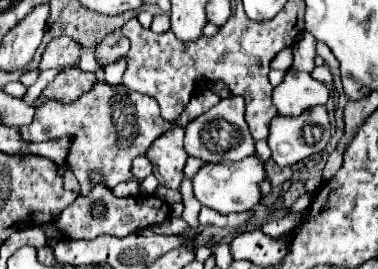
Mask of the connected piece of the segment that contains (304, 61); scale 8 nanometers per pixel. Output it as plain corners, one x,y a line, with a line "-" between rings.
304,31
300,39
292,45
292,51
294,51
294,63
290,69
310,73
314,69
314,59
316,59
316,39
308,35
308,31

